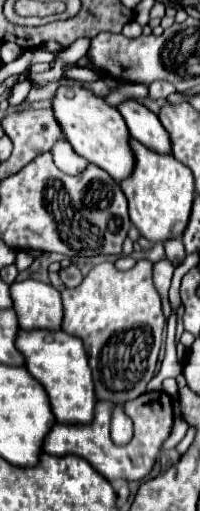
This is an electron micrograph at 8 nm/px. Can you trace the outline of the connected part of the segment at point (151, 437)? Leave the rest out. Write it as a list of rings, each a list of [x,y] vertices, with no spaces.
[[[165,391],[143,393],[141,397],[129,401],[125,405],[125,415],[131,417],[135,425],[135,435],[127,445],[115,445],[109,437],[113,409],[109,409],[109,401],[99,401],[95,407],[95,419],[89,425],[61,425],[55,423],[49,435],[45,437],[43,449],[49,455],[77,455],[87,459],[93,469],[97,469],[105,479],[125,479],[125,481],[141,481],[155,467],[161,447],[171,435],[173,429],[173,403]]]

